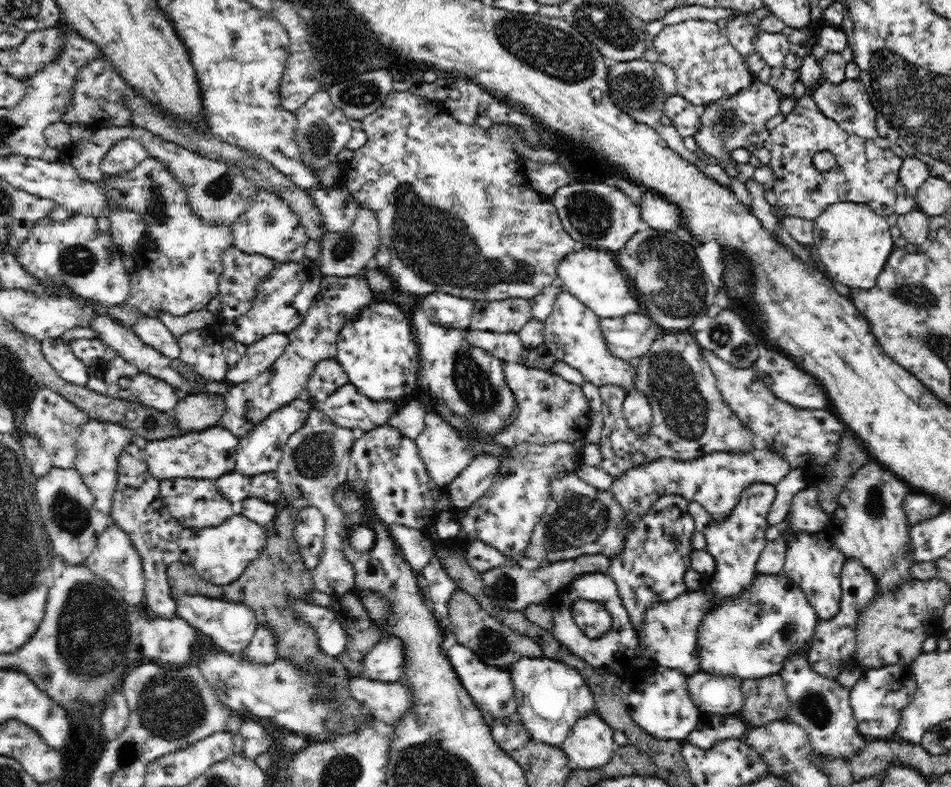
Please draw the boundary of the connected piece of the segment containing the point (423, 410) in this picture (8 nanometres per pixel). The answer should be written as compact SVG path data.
M417 398L409 401L387 420L388 426L400 430L402 437L415 440L425 429L428 406Z

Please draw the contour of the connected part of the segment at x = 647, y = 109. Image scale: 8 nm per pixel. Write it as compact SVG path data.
M643 58L628 62L609 63L607 70L608 83L610 83L610 97L615 100L615 105L628 114L632 120L656 128L660 118L665 115L667 95L664 93L660 82L654 74L653 62Z

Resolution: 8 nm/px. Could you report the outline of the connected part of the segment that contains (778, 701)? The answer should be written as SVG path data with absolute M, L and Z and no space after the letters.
M778 673L759 679L741 682L744 705L739 718L750 726L762 726L774 719L776 714L789 710L784 694L784 679Z

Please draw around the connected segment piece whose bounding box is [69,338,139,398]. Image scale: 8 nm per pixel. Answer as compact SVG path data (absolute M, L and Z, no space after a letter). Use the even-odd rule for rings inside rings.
M99 338L73 339L69 342L72 352L84 363L88 371L86 386L98 394L119 398L118 380L121 376L129 379L139 370L126 362L112 347Z

